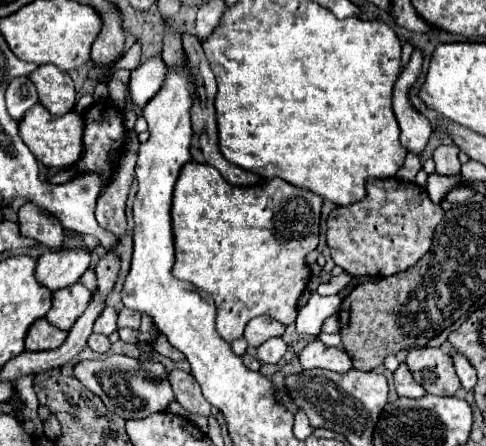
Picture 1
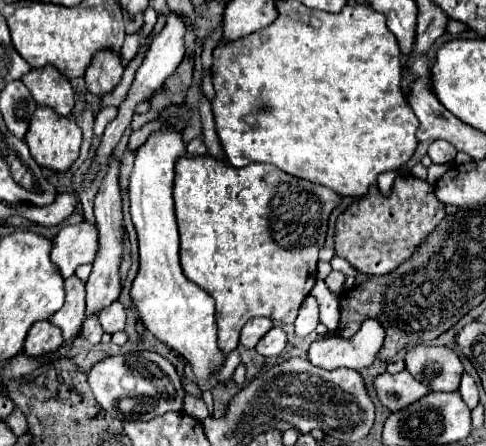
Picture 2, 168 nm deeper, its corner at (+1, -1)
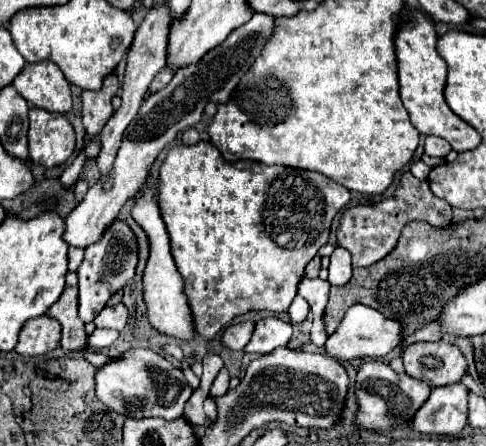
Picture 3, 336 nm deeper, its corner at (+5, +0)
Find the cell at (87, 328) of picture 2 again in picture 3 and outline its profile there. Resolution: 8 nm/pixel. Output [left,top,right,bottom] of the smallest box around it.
[77,220,137,324]

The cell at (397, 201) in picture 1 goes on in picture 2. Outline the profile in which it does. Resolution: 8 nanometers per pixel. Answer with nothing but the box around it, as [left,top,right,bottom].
[335,175,445,275]

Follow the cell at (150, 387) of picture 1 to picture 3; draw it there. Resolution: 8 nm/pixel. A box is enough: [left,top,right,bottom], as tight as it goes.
[95,348,193,420]

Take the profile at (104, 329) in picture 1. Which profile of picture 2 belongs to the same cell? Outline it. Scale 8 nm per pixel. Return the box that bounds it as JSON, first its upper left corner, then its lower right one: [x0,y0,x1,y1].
[99,301,125,333]

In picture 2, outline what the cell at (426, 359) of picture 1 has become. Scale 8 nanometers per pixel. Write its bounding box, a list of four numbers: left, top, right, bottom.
[407,345,465,391]

